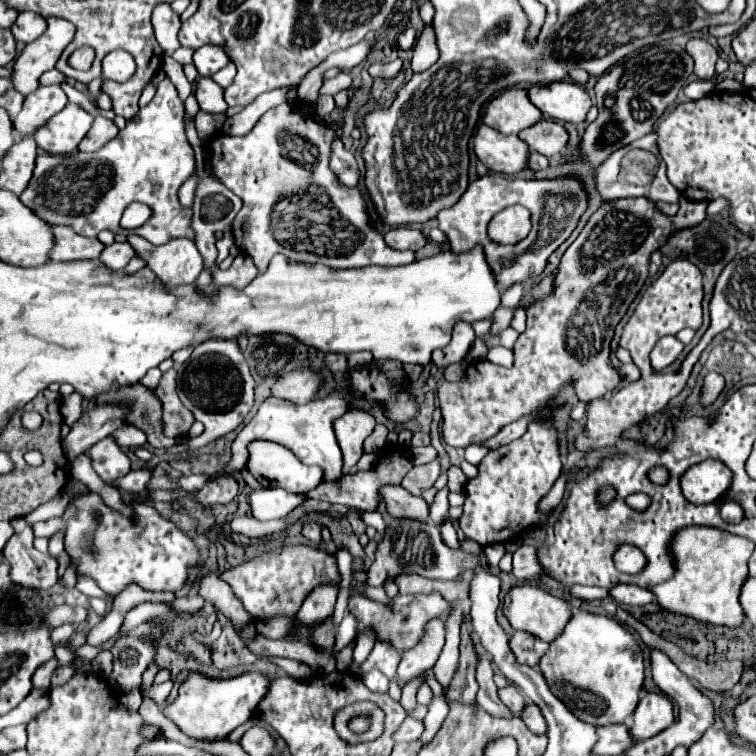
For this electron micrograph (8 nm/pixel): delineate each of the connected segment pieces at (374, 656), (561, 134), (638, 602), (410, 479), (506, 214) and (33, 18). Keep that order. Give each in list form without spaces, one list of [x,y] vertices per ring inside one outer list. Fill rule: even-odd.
[[[375,642],[375,648],[367,656],[367,660],[361,664],[361,668],[377,668],[383,674],[387,674],[387,678],[393,678],[399,660],[401,660],[399,652],[391,644]]]
[[[543,118],[539,124],[523,130],[519,136],[523,136],[531,150],[547,158],[559,156],[567,146],[567,130],[551,118]]]
[[[619,584],[619,586],[611,588],[609,594],[613,596],[615,602],[629,604],[629,606],[645,606],[655,600],[655,596],[649,590],[643,590],[639,586],[631,586],[631,584]]]
[[[435,458],[435,462],[429,462],[429,464],[425,464],[425,466],[415,466],[415,468],[403,478],[401,486],[403,486],[409,494],[413,494],[413,496],[421,496],[423,490],[427,490],[427,488],[433,486],[433,482],[435,482],[437,476],[439,476],[439,470],[441,470],[439,458]]]
[[[511,206],[499,212],[489,222],[489,236],[499,244],[511,244],[523,240],[531,230],[529,212],[523,206]]]
[[[19,12],[15,24],[11,26],[15,40],[25,42],[25,44],[37,40],[45,30],[47,30],[45,18],[41,14],[35,14],[35,12]]]

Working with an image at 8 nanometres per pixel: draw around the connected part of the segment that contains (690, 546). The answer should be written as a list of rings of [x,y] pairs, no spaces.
[[[695,526],[677,532],[671,550],[675,556],[677,572],[671,580],[649,588],[657,596],[657,602],[665,610],[685,614],[695,620],[729,628],[741,626],[745,622],[745,614],[739,604],[739,594],[743,582],[749,578],[747,560],[751,558],[755,544],[751,544],[747,538],[729,534],[719,528]]]

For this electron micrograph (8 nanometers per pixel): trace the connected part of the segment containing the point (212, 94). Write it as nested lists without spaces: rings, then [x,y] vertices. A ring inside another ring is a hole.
[[[197,78],[197,100],[199,100],[199,106],[201,110],[210,113],[210,105],[217,105],[218,109],[215,109],[215,113],[224,113],[228,108],[227,103],[224,100],[224,90],[217,86],[211,78]]]

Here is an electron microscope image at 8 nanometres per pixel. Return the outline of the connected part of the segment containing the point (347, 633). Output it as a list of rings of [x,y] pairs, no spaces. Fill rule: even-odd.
[[[345,610],[345,620],[339,624],[337,628],[337,642],[335,642],[335,652],[339,652],[341,648],[345,648],[347,644],[351,644],[357,636],[357,620],[353,614],[349,614],[351,610]]]

